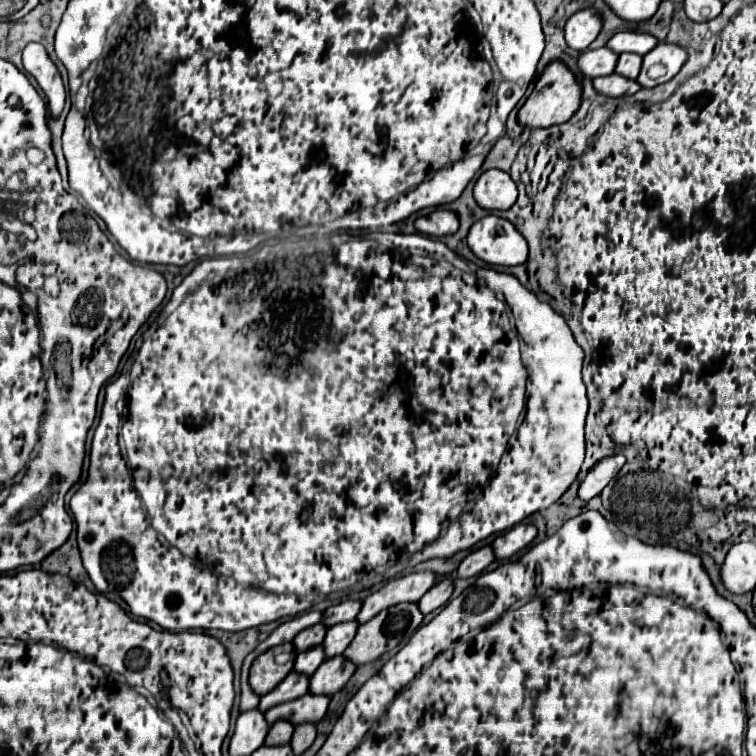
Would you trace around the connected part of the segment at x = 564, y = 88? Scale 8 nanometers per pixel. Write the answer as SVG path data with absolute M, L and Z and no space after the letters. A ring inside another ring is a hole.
M551 62L545 72L541 74L541 78L537 80L533 94L525 100L525 104L521 106L517 120L521 126L525 128L549 128L549 126L557 126L563 124L571 118L571 114L575 114L575 110L579 108L581 102L581 86L577 84L575 76L571 74L571 70L567 66L563 66L563 62Z

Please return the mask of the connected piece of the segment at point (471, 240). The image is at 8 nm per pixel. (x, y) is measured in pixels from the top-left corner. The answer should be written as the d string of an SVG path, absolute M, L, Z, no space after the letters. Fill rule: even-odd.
M495 214L477 220L469 228L467 244L487 264L515 266L527 260L527 240L523 234L509 220Z

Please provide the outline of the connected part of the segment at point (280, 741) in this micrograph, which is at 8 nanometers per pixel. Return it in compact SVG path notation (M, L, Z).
M275 722L265 738L265 744L267 746L283 746L283 744L289 744L291 740L291 734L293 734L293 726L289 722Z

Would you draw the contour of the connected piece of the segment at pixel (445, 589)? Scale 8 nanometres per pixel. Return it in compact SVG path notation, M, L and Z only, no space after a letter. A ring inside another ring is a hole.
M443 580L439 584L435 584L427 594L423 594L423 598L417 602L421 614L429 614L437 608L441 608L449 598L451 598L451 592L453 592L453 584L449 580Z

